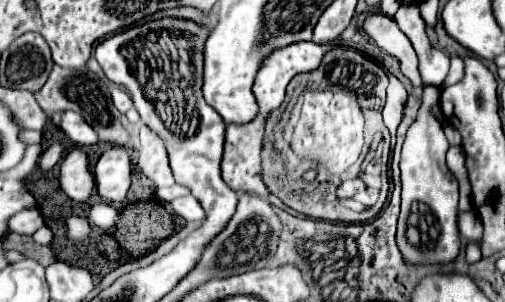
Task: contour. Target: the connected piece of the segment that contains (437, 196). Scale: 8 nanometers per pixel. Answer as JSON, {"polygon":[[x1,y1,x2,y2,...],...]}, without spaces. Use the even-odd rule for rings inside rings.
{"polygon":[[424,87,422,107,416,121,410,125,400,159,402,179,402,213,398,221,398,247,410,263,448,263,458,255,458,179,446,167,448,141,442,125,430,115,430,103,438,101,436,87]]}

